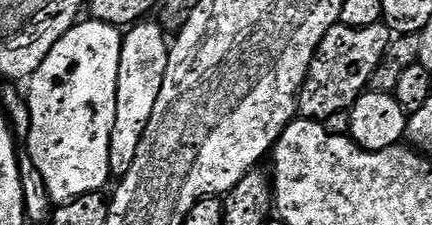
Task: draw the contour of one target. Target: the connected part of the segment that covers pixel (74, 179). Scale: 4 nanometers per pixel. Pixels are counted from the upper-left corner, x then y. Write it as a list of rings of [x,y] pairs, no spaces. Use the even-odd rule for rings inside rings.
[[[91,23],[71,26],[50,46],[49,53],[42,59],[42,63],[33,73],[34,88],[30,91],[30,107],[34,110],[34,116],[30,119],[30,155],[28,151],[28,159],[29,162],[30,159],[34,162],[39,177],[46,182],[46,187],[50,190],[50,195],[54,198],[54,203],[58,206],[58,209],[65,209],[72,203],[79,203],[81,199],[103,194],[107,190],[105,187],[108,186],[107,188],[109,188],[115,178],[116,164],[114,162],[114,150],[112,149],[112,133],[114,132],[114,122],[118,112],[118,66],[120,65],[121,40],[122,37],[118,27],[92,25]]]

